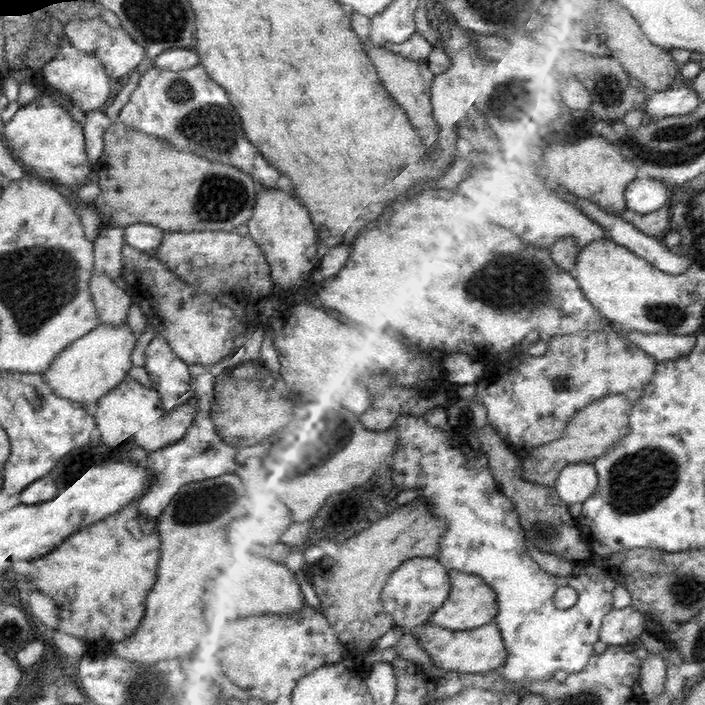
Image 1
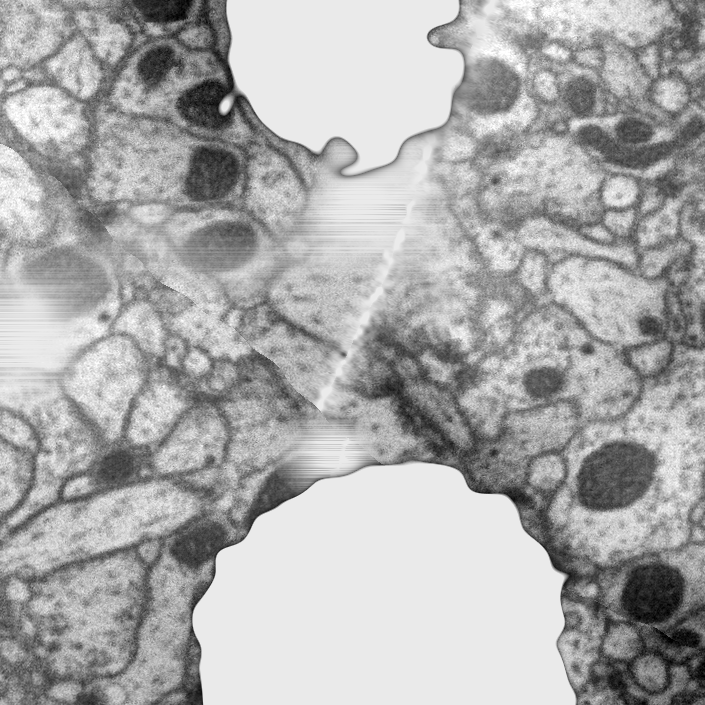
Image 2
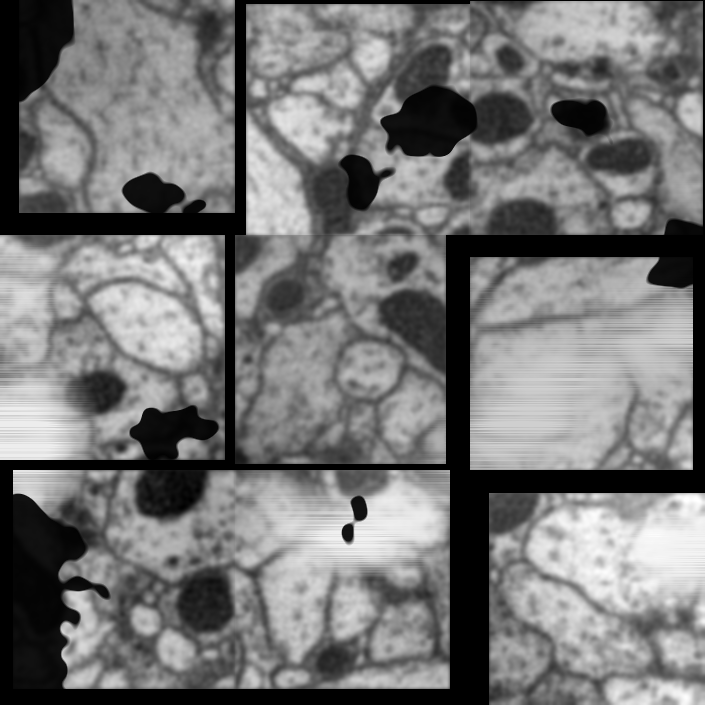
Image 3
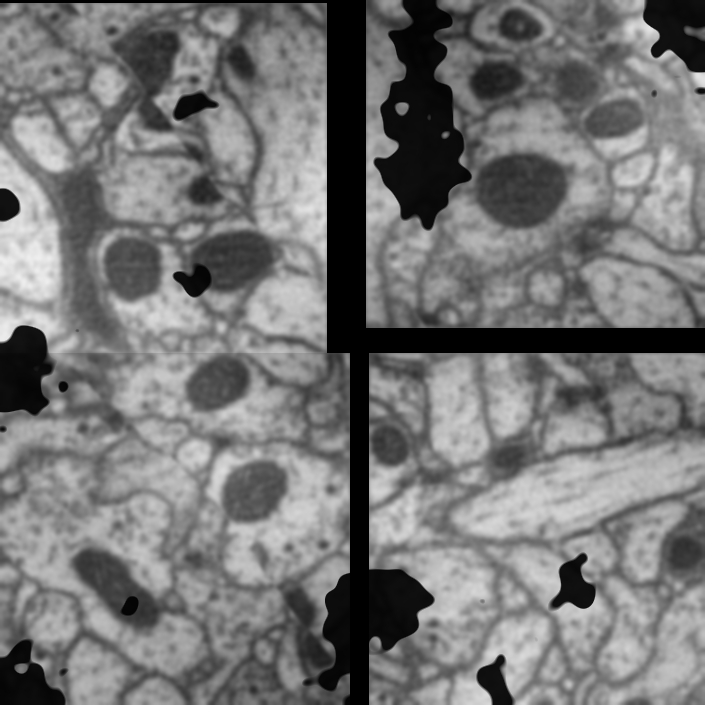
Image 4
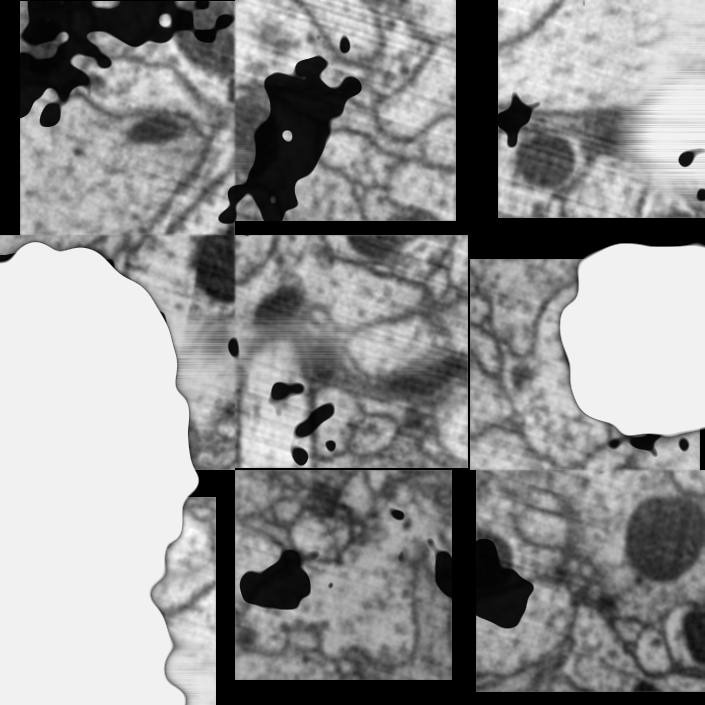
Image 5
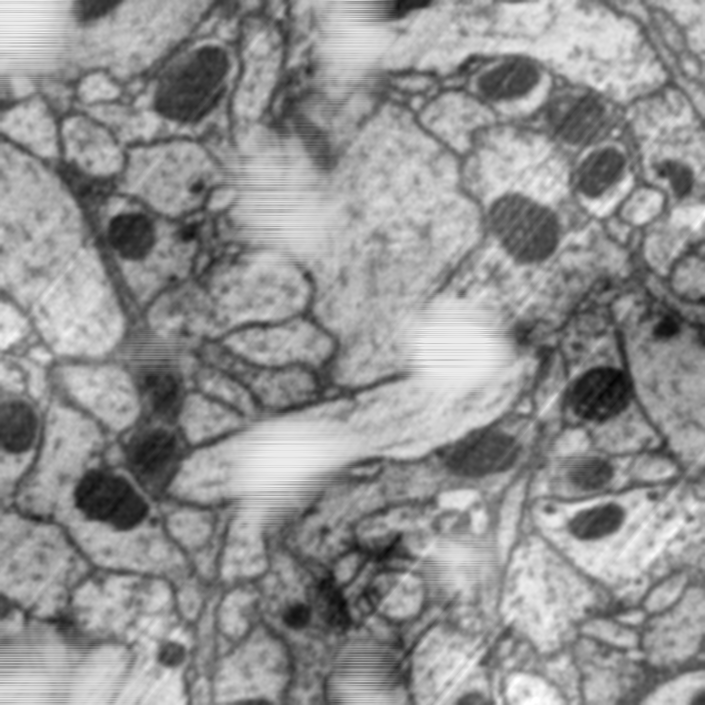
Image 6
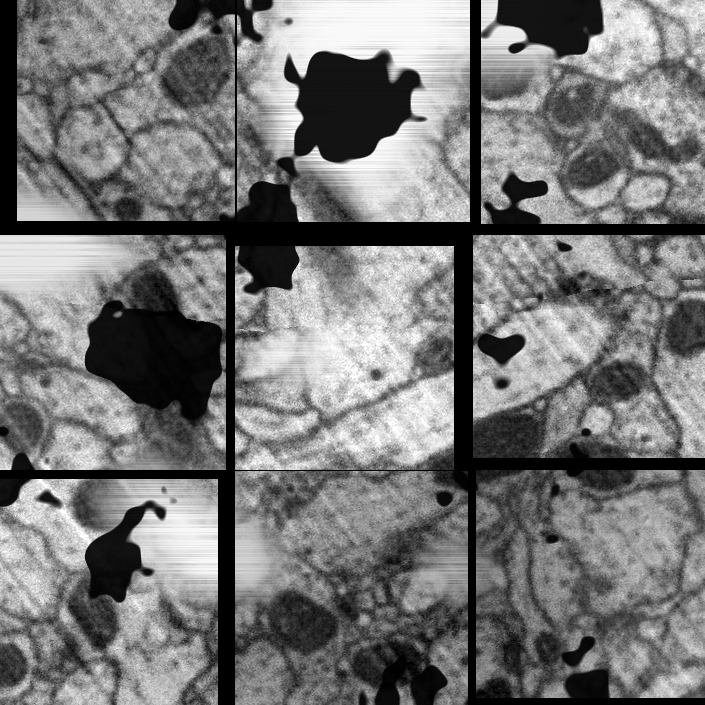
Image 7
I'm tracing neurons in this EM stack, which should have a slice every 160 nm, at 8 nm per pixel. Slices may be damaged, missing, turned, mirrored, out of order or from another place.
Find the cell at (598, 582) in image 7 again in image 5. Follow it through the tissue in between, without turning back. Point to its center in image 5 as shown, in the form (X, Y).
(564, 390)

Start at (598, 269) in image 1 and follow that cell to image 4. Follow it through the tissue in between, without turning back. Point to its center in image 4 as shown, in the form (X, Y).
(642, 304)

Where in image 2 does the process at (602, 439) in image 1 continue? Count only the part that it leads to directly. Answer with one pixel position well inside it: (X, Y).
(501, 466)

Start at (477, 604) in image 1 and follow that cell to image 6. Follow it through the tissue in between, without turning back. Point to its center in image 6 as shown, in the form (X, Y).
(450, 670)

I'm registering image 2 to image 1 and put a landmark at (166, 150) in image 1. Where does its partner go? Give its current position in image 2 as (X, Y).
(165, 127)

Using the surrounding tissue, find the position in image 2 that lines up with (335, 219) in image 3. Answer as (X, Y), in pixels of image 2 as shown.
(102, 238)

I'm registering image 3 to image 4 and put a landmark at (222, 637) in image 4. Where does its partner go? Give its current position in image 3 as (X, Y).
(107, 605)

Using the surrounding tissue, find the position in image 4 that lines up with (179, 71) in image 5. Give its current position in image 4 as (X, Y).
(192, 86)

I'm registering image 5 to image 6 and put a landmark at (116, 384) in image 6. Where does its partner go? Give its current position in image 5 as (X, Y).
(386, 349)

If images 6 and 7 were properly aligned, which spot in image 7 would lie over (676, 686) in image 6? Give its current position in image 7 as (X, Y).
(697, 679)

